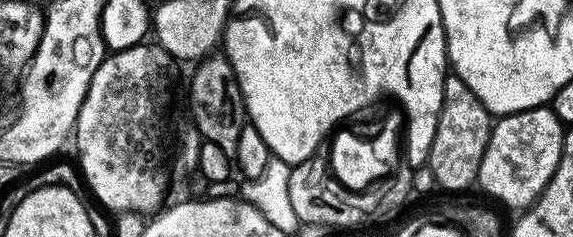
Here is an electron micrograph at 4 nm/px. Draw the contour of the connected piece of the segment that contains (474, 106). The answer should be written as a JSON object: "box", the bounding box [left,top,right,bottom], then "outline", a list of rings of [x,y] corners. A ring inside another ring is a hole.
{"box":[428,75,492,192],"outline":[[[447,75],[444,82],[444,102],[436,122],[436,138],[432,138],[428,167],[434,175],[435,185],[446,192],[462,192],[474,188],[480,170],[480,158],[488,146],[492,127],[490,111],[483,106],[480,98],[464,86],[456,75]]]}

